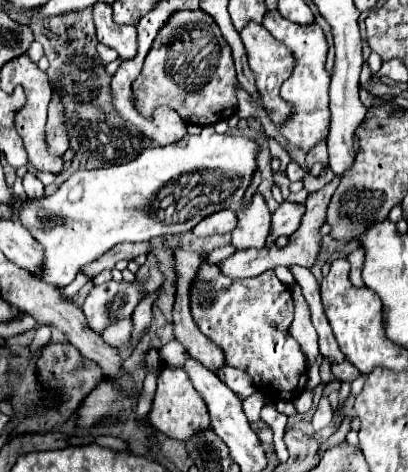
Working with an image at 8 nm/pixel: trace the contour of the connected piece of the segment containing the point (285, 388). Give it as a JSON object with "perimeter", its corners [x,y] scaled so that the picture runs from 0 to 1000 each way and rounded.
{"perimeter":[[[493,544],[493,566],[468,608],[468,667],[483,693],[551,744],[551,761],[566,778],[596,782],[615,794],[625,820],[645,833],[645,841],[664,850],[728,845],[752,811],[752,769],[733,727],[708,710],[708,689],[718,680],[718,633],[708,608],[694,604],[669,574],[650,574],[610,591],[561,591],[537,574],[522,574],[522,566],[527,561],[507,561],[502,544]]]}

